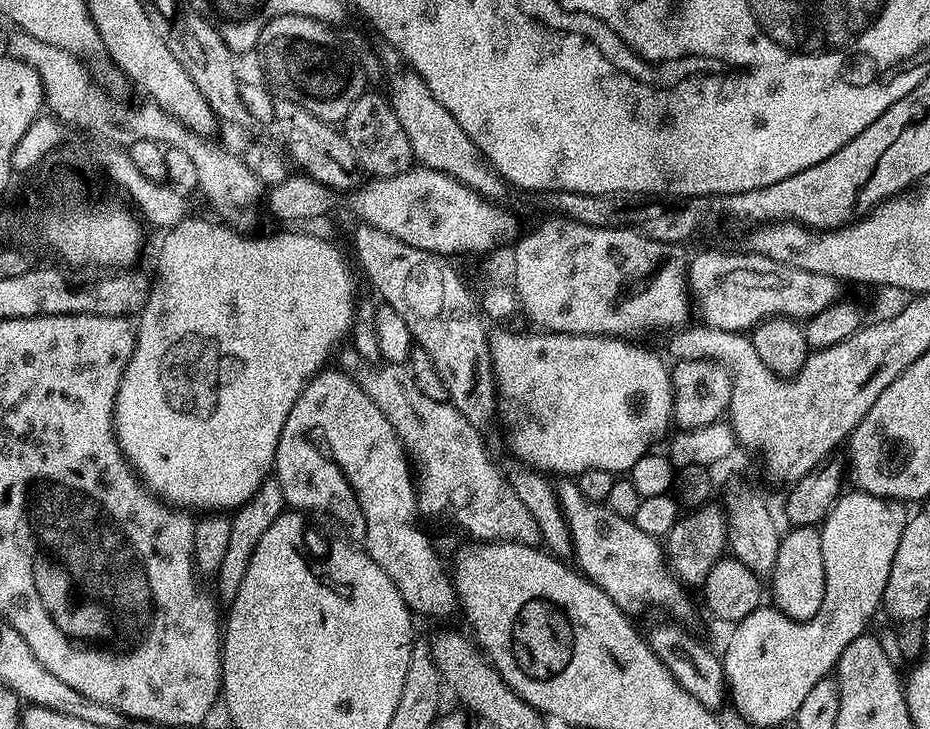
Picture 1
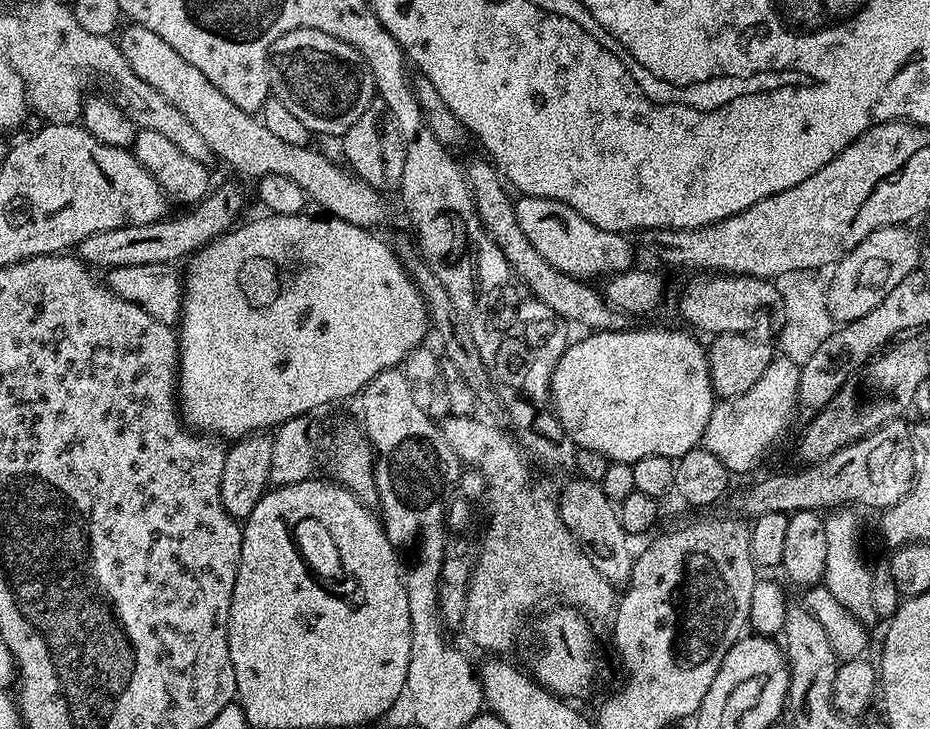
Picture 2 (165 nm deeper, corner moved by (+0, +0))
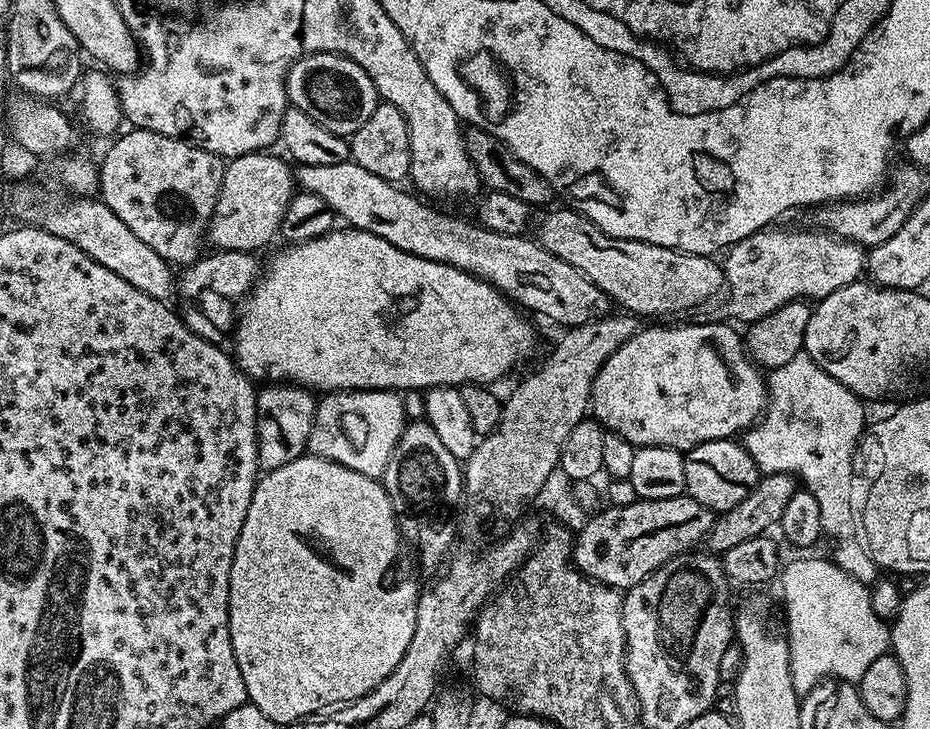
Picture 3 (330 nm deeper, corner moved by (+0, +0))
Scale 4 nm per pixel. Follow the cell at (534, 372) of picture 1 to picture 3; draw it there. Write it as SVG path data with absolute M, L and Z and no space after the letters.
M684 324L681 328L641 327L624 345L618 350L614 350L614 354L610 354L610 358L606 358L602 370L598 370L596 380L592 383L592 403L590 405L595 419L599 420L607 431L616 432L619 436L626 437L629 442L639 447L666 446L667 448L676 448L683 453L690 451L691 448L702 442L726 440L735 437L737 435L735 432L740 434L751 428L760 420L762 413L765 411L766 401L769 399L769 390L766 387L766 380L761 369L748 355L748 349L741 333L739 336L731 328L733 325L728 324Z

